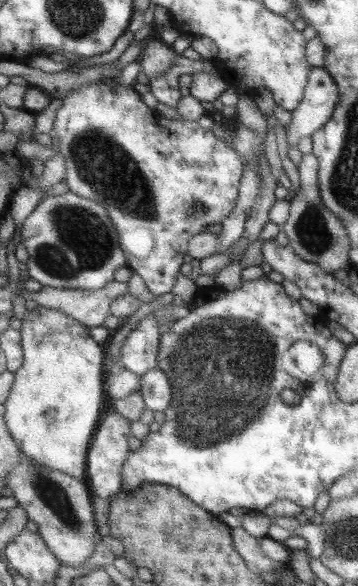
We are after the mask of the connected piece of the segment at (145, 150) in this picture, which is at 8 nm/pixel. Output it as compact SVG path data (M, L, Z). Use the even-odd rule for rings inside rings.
M102 81L100 83L89 83L69 91L62 97L62 105L56 110L50 134L53 137L56 152L63 157L63 162L66 166L64 181L68 184L69 191L80 197L98 202L106 208L108 217L118 232L119 244L126 256L128 267L143 279L146 289L157 297L170 292L175 277L179 273L178 269L182 265L182 257L187 254L187 245L190 237L204 232L208 225L220 224L226 215L229 215L231 207L234 207L237 198L237 189L244 163L242 163L241 157L230 145L226 145L224 140L216 138L212 131L198 126L196 120L180 119L180 121L176 121L174 119L165 119L156 110L150 110L141 100L141 94L131 86L124 88L118 82L115 82L115 84L116 90L114 91L110 90Z

